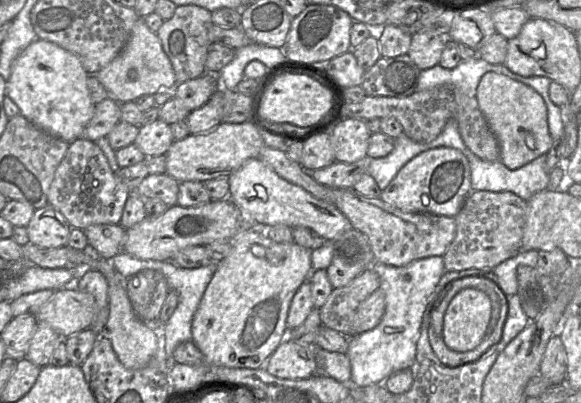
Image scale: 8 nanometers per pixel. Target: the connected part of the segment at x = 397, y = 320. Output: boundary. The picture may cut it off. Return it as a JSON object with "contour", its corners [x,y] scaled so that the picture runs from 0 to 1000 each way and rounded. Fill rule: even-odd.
{"contour":[[[761,635],[719,643],[688,663],[644,650],[637,665],[654,690],[652,717],[663,730],[663,774],[645,814],[601,836],[594,878],[604,903],[602,955],[609,960],[659,953],[675,928],[714,913],[728,777],[735,754],[745,754],[747,764],[761,722],[757,692],[768,675]]]}

